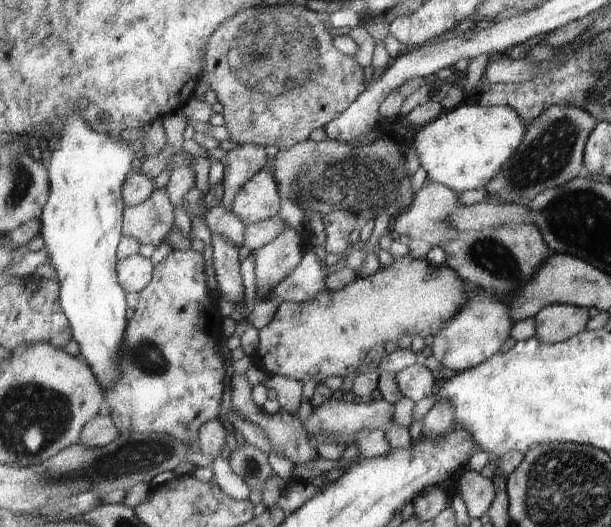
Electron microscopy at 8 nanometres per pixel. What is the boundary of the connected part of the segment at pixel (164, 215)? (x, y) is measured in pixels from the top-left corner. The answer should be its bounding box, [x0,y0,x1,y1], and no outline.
[124,190,175,246]

